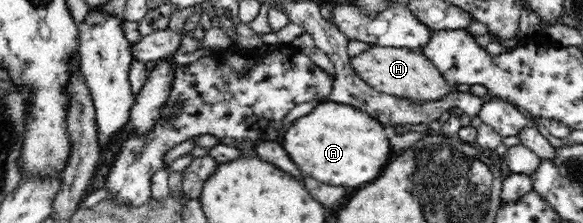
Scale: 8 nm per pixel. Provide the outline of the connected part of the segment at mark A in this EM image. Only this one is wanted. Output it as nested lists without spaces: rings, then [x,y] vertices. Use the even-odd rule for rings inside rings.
[[[330,100],[316,103],[309,114],[293,121],[284,135],[280,144],[305,175],[337,187],[359,187],[377,179],[394,156],[385,127],[377,119]]]

